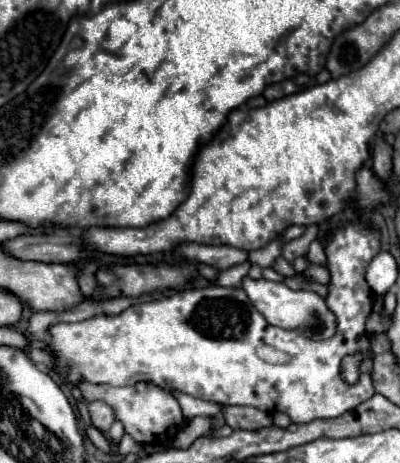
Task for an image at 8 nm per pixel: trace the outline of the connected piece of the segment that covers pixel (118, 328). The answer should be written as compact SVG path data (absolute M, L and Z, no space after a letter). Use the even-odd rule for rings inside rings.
M356 219L356 221L348 221L344 223L334 239L326 245L326 263L328 263L328 271L330 271L330 283L328 283L328 293L324 297L328 309L336 315L336 333L330 337L330 339L324 339L324 341L314 341L314 339L308 339L304 337L302 329L280 329L280 327L272 327L254 307L252 303L248 301L244 289L232 289L232 287L208 287L208 289L188 289L184 293L176 293L168 299L160 299L160 301L148 301L148 303L140 303L140 305L132 305L130 309L122 311L120 315L98 315L98 317L92 317L88 321L80 321L80 323L58 323L58 325L52 325L50 327L50 335L52 335L52 341L50 341L50 347L58 353L56 359L58 359L58 369L56 371L64 371L68 375L68 381L70 383L78 383L82 379L88 379L92 383L108 383L108 385L134 385L138 381L150 381L158 387L170 387L170 389L176 389L176 391L182 391L182 393L188 393L192 397L198 397L198 399L204 399L204 401L214 401L214 403L222 403L222 405L248 405L248 407L256 407L260 411L266 411L266 413L276 413L276 411L282 411L286 413L292 423L310 423L314 419L332 419L332 417L338 417L338 415L344 415L346 411L358 407L360 403L368 401L376 391L374 391L374 385L372 385L372 359L370 359L370 339L366 337L366 331L364 331L364 325L366 325L366 319L370 317L372 313L372 303L374 303L374 291L370 289L368 291L368 283L364 279L364 273L366 273L366 267L368 263L380 253L380 231L374 229L366 219ZM262 345L272 345L276 349L284 349L290 353L290 363L286 365L270 365L266 361L262 361L258 355L256 355L256 349L262 347ZM346 355L362 355L362 361L360 361L360 375L358 375L358 381L354 385L348 385L344 379L342 379L342 359Z

